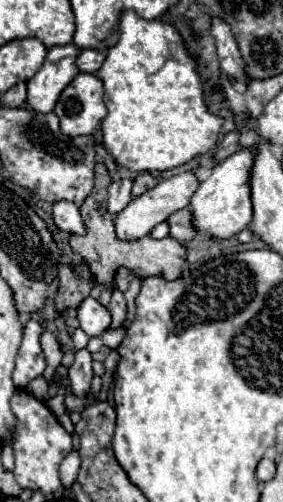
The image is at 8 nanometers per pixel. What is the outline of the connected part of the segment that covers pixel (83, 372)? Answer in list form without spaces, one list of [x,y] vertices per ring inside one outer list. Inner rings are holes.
[[[86,348],[76,352],[76,360],[72,368],[68,370],[70,386],[74,396],[88,396],[90,394],[90,382],[92,382],[92,358]]]

